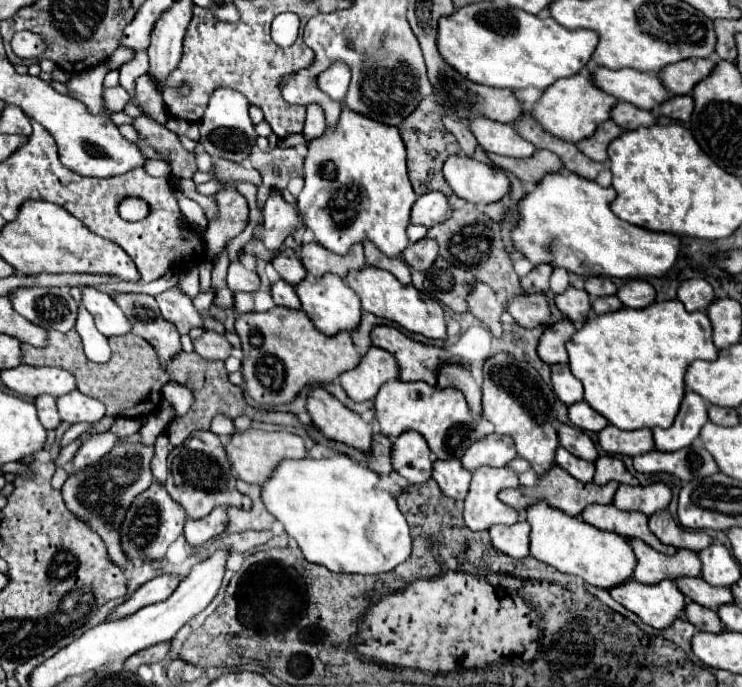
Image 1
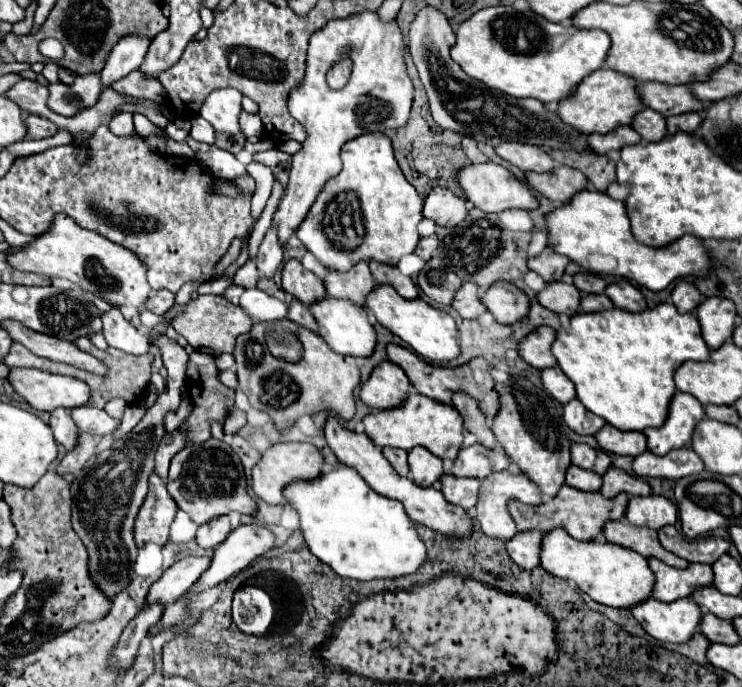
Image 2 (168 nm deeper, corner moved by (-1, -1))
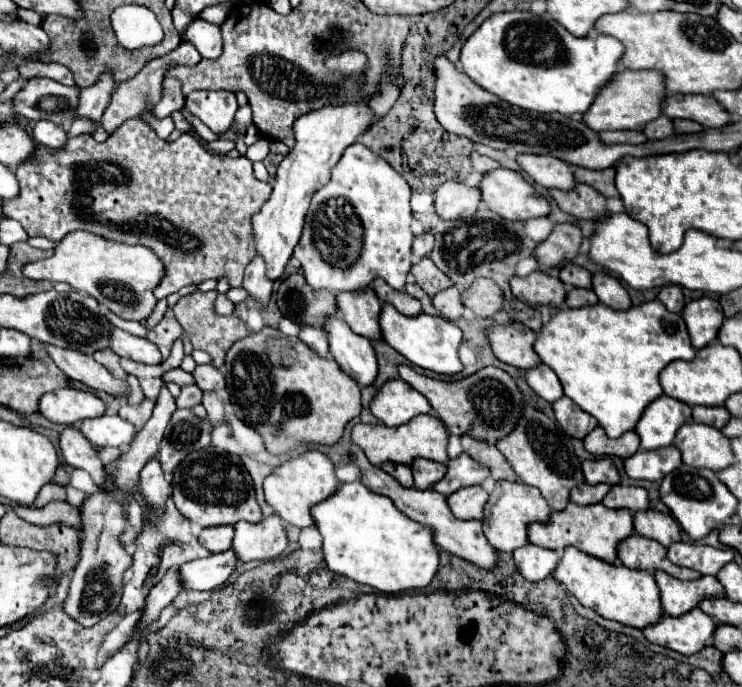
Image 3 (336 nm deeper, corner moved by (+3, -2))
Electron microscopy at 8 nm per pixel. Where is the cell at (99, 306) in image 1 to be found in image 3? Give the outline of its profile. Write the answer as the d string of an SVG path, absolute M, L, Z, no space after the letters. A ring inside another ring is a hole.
M114 329L110 337L110 349L118 357L126 357L144 365L160 365L162 355L154 343L142 337L134 337L122 329Z

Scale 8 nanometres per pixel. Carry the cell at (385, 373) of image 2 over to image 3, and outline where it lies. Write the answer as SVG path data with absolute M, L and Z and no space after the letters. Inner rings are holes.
M402 379L388 381L372 399L370 409L388 427L400 427L416 415L432 413L426 397L414 391L408 383L402 383Z

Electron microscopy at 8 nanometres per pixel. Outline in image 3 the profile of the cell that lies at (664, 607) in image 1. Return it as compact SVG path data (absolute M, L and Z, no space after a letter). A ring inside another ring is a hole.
M698 607L682 617L666 617L644 629L644 637L650 643L668 647L682 655L694 655L712 643L718 623L710 615L704 615Z

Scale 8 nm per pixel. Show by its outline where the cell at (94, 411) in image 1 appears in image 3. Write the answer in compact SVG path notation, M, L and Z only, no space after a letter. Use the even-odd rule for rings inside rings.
M118 415L84 419L80 431L94 447L124 447L130 445L136 435L136 427Z

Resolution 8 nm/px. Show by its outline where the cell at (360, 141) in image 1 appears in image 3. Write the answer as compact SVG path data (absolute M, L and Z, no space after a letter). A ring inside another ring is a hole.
M350 145L342 159L330 173L328 185L318 189L312 197L310 211L306 215L302 239L294 249L294 257L304 269L304 277L312 289L328 289L334 295L344 291L362 291L376 277L388 281L396 291L402 291L406 285L406 275L410 273L410 247L414 233L410 229L412 211L410 211L410 187L404 177L388 167L380 155L368 151L364 145Z

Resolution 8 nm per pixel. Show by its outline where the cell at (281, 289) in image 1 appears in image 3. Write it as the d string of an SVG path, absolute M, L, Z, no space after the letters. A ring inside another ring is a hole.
M302 325L302 327L300 327L300 339L302 339L312 351L316 351L316 355L320 355L320 357L330 357L328 337L326 337L326 333L324 333L322 329Z

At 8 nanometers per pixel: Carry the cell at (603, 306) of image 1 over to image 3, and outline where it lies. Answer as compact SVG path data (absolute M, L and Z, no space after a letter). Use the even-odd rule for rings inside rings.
M568 287L566 293L566 305L568 307L584 307L584 305L596 305L598 297L592 289L578 289L578 287Z

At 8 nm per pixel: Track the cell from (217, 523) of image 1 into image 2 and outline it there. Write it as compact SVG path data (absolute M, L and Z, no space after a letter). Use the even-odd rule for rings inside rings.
M220 516L220 518L214 518L206 524L202 524L196 532L196 542L202 546L202 548L214 548L218 546L220 542L224 542L224 538L230 534L230 520L228 516Z

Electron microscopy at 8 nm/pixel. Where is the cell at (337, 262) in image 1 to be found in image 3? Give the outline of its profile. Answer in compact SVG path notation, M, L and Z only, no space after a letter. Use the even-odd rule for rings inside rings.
M370 287L360 293L342 293L336 299L344 321L356 335L362 335L370 341L382 341L378 323L382 303Z

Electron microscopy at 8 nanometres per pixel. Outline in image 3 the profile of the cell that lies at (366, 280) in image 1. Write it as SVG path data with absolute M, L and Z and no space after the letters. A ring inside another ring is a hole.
M384 305L380 313L380 327L384 341L400 355L404 355L412 365L422 367L426 371L434 371L438 375L456 375L462 371L462 363L458 359L458 345L462 341L462 331L454 323L424 313L418 317L406 317L400 315L392 305Z

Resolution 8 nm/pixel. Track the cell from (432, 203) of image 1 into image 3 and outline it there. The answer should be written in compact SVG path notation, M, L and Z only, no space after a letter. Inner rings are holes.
M446 181L436 193L436 213L442 219L466 219L478 211L480 205L480 189L468 187L458 181Z

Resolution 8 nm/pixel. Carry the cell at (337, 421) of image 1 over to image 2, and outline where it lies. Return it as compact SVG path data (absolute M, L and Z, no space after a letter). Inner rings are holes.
M328 414L326 418L326 424L324 424L324 436L326 436L326 442L328 446L332 448L332 452L336 454L336 458L346 464L346 466L352 466L358 470L358 474L382 496L386 498L392 498L392 500L398 500L404 504L404 510L406 514L418 522L418 524L424 524L432 530L438 530L442 534L448 534L448 536L468 536L472 532L472 518L466 514L464 508L460 506L452 506L450 502L446 502L444 494L436 488L420 488L416 486L410 478L404 478L404 476L398 476L396 470L392 470L392 466L386 462L386 458L382 456L382 450L370 442L370 438L364 434L364 432L354 432L354 430L346 430L338 416L332 416Z

